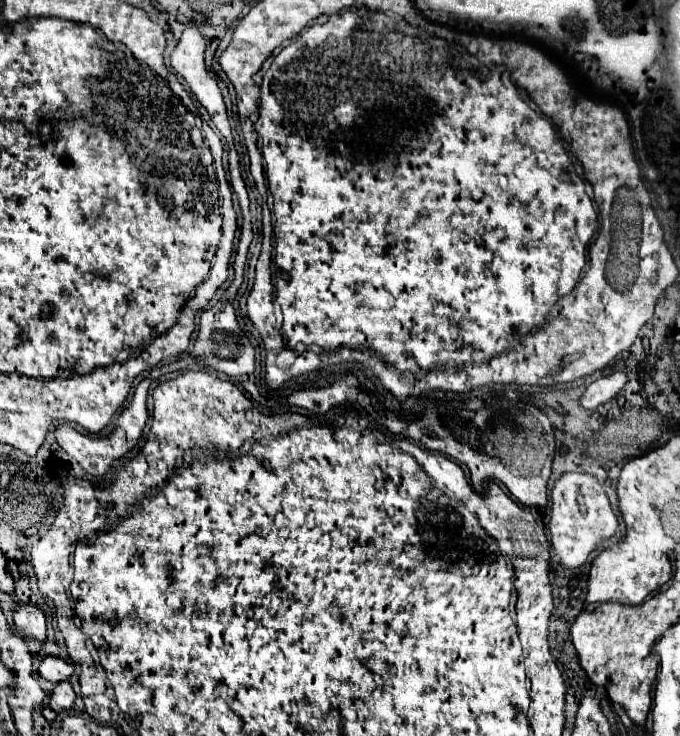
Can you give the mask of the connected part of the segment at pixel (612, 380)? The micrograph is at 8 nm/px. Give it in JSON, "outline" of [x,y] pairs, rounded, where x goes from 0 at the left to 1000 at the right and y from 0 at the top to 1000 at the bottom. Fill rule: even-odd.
{"outline":[[[906,503],[894,511],[885,511],[862,527],[859,538],[853,541],[853,549],[865,557],[879,554],[894,543],[900,543],[903,538],[909,538],[921,522],[924,522],[924,508],[918,503]]]}

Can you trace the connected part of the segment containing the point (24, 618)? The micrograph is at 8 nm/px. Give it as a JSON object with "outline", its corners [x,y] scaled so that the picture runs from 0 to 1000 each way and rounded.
{"outline":[[[29,823],[21,834],[21,848],[35,864],[47,867],[53,875],[68,872],[68,840],[56,826]]]}

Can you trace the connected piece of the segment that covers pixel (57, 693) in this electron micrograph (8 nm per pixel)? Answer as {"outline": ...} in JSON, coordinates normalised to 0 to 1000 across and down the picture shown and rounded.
{"outline":[[[88,927],[88,929],[82,929],[82,935],[76,938],[71,959],[74,959],[79,967],[91,967],[91,965],[106,962],[109,951],[112,951],[112,943],[109,943],[103,927]]]}

